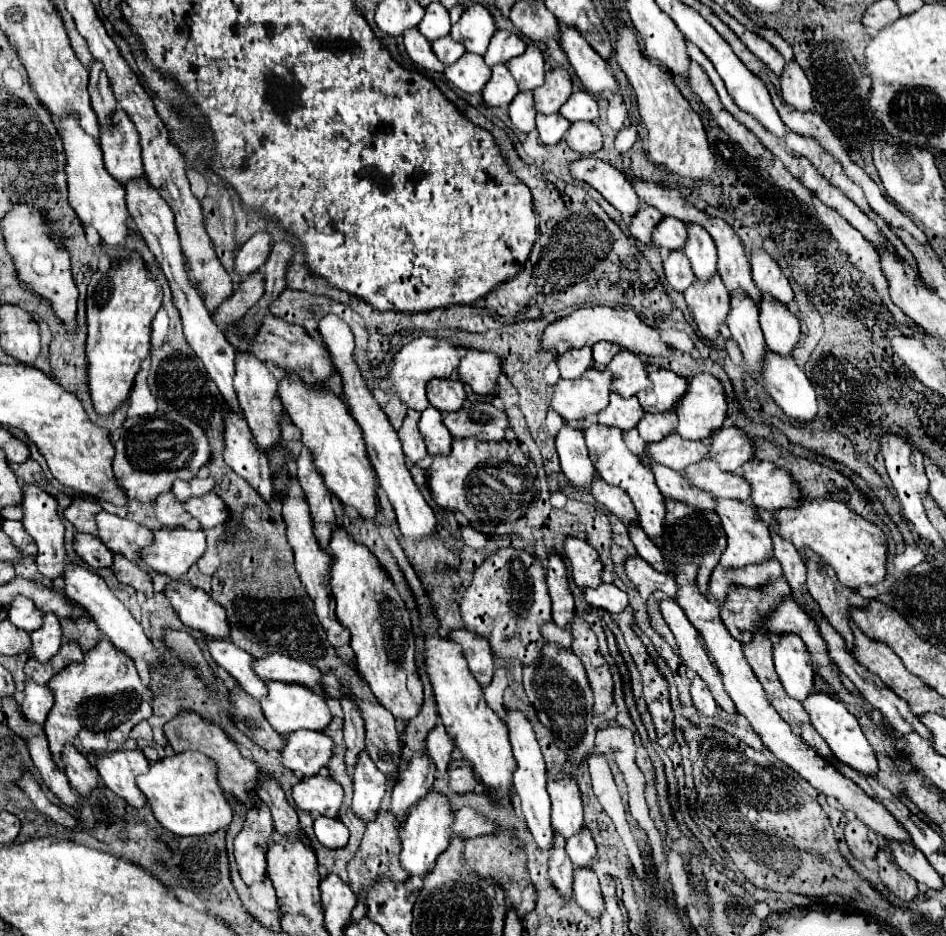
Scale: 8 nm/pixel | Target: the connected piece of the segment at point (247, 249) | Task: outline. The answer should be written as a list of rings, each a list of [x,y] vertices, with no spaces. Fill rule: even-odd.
[[[258,232],[246,244],[242,244],[234,258],[234,272],[238,276],[248,276],[258,272],[270,252],[270,234]]]

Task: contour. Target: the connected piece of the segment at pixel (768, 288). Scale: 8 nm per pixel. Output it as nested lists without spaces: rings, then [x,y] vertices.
[[[756,250],[750,254],[752,264],[752,278],[762,294],[780,300],[780,304],[790,304],[794,300],[794,292],[790,288],[788,278],[782,274],[776,260],[766,254],[764,250]]]

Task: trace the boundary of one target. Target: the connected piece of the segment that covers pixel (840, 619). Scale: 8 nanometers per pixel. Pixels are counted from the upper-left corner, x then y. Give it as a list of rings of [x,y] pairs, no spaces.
[[[812,560],[812,564],[806,564],[808,568],[808,580],[806,588],[810,596],[818,602],[820,610],[824,612],[830,626],[846,640],[846,648],[850,654],[854,654],[854,634],[850,628],[850,608],[866,608],[870,600],[862,598],[854,590],[842,586],[836,580],[836,574],[826,564],[820,564],[820,560]]]

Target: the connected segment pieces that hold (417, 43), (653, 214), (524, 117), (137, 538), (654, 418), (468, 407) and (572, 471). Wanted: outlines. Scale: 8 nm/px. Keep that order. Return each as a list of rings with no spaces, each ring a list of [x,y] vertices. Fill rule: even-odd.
[[[412,28],[412,32],[404,34],[404,46],[406,46],[406,52],[408,52],[410,60],[416,62],[418,66],[422,66],[426,70],[432,70],[432,72],[442,72],[444,70],[440,60],[436,60],[436,54],[430,48],[430,42],[424,40],[424,36],[416,28]]]
[[[642,204],[640,206],[640,212],[636,212],[636,216],[632,218],[632,224],[630,224],[630,234],[640,240],[642,244],[646,246],[654,246],[652,242],[652,232],[656,228],[656,224],[662,220],[664,216],[660,212],[656,212],[656,208],[648,206],[648,204]]]
[[[518,92],[510,104],[510,120],[514,128],[518,128],[524,134],[534,132],[536,130],[534,116],[536,116],[536,110],[534,110],[532,92]]]
[[[100,512],[100,516],[96,516],[96,524],[98,524],[98,538],[112,552],[118,552],[126,556],[130,562],[146,568],[142,560],[142,550],[150,546],[154,540],[152,530],[136,524],[134,520],[126,520],[108,512]]]
[[[658,412],[658,414],[644,414],[638,422],[638,432],[644,442],[656,442],[668,436],[676,428],[676,414],[674,412]]]
[[[464,402],[458,412],[448,412],[444,416],[444,424],[454,438],[472,436],[478,440],[502,440],[504,430],[508,428],[508,418],[490,402]]]
[[[562,426],[562,430],[556,436],[556,450],[566,478],[576,488],[590,488],[592,482],[598,478],[598,472],[588,458],[588,450],[584,438],[580,436],[580,430]]]

